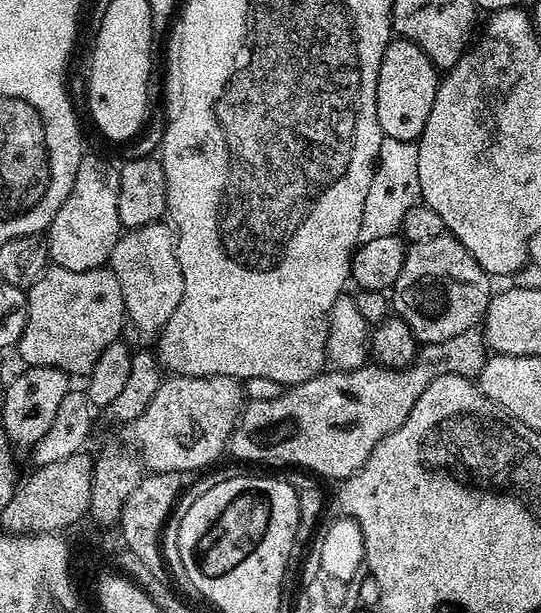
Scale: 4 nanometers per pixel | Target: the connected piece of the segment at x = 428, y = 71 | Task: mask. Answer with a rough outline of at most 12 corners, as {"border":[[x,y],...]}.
{"border":[[402,37],[378,68],[385,138],[416,142],[434,108],[438,71]]}

